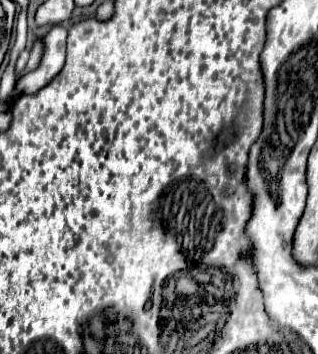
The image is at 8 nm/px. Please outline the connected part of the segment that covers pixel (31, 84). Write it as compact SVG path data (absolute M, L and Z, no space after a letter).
M56 25L48 31L48 35L44 37L44 53L40 65L18 81L16 85L18 93L32 95L42 87L46 87L58 75L58 71L62 71L66 57L66 37L68 31L62 25Z

